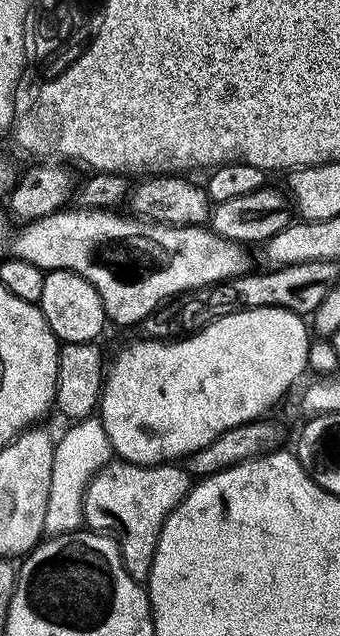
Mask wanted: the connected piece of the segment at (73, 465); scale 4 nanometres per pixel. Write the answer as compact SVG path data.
M99 417L82 418L71 423L72 426L61 438L55 439L54 445L54 472L50 472L50 500L46 500L45 531L49 535L65 534L71 530L81 529L84 520L84 493L95 474L113 461L114 455L110 436L106 436L106 428L100 422Z

